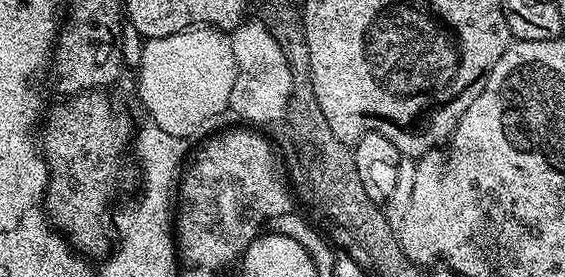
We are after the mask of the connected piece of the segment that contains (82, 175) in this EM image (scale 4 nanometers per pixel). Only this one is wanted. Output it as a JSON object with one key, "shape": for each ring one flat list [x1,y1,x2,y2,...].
{"shape":[[102,91,76,93,62,99,59,105,54,105,44,117,44,124,40,129,40,148,46,165,50,169,50,182,46,188,44,208,51,225,70,242,77,252,87,258,102,259,111,252,112,237,106,234,108,217,106,212,110,209,110,200,118,189,118,176,122,173,122,160,132,145,132,125,126,117,121,117,114,110,112,102,106,98]]}

